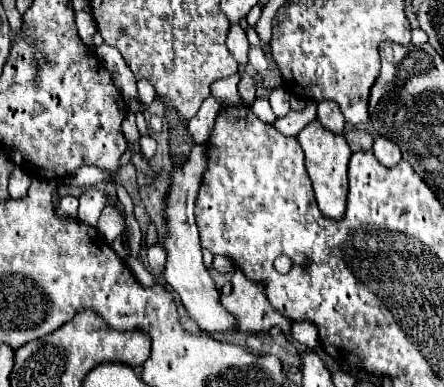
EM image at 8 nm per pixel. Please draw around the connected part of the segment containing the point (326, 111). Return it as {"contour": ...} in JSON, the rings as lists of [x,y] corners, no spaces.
{"contour":[[[332,100],[318,102],[318,122],[334,134],[340,134],[344,130],[344,124],[346,124],[342,112],[338,110],[338,104]]]}

